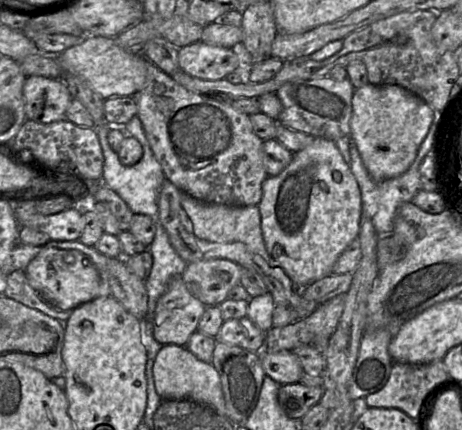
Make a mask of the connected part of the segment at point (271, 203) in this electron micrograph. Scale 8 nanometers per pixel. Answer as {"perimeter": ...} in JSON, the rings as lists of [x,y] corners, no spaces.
{"perimeter":[[[315,137],[308,146],[293,153],[292,161],[280,174],[263,181],[258,208],[267,252],[297,288],[333,274],[338,257],[358,237],[362,216],[361,192],[349,164],[333,140],[321,137]]]}

